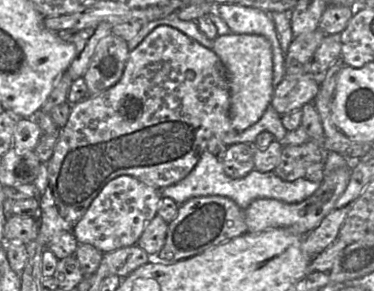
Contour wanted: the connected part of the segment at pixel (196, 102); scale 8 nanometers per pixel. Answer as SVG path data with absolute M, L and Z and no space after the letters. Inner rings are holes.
M168 25L156 27L136 48L130 51L122 77L115 85L93 97L86 97L72 105L68 121L61 128L53 155L48 161L48 185L40 198L40 218L38 220L36 239L45 248L49 248L50 242L57 234L63 231L72 231L74 225L84 215L103 187L116 177L122 175L132 176L150 187L162 190L167 186L178 183L194 169L202 153L207 150L206 146L211 138L217 138L229 146L235 143L235 138L238 134L239 132L232 127L230 120L230 84L228 74L218 55L212 49L202 46L176 28Z

